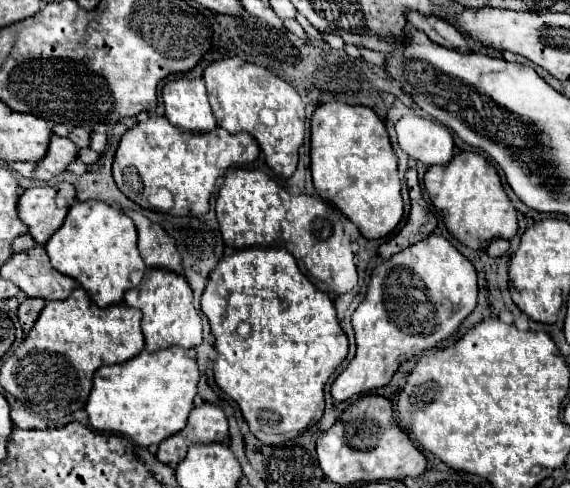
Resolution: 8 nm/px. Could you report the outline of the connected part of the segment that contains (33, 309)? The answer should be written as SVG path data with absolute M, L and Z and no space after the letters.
M26 297L20 307L18 307L18 319L20 319L20 325L22 325L22 331L28 333L32 329L32 325L36 323L40 311L44 309L44 299L30 299Z

